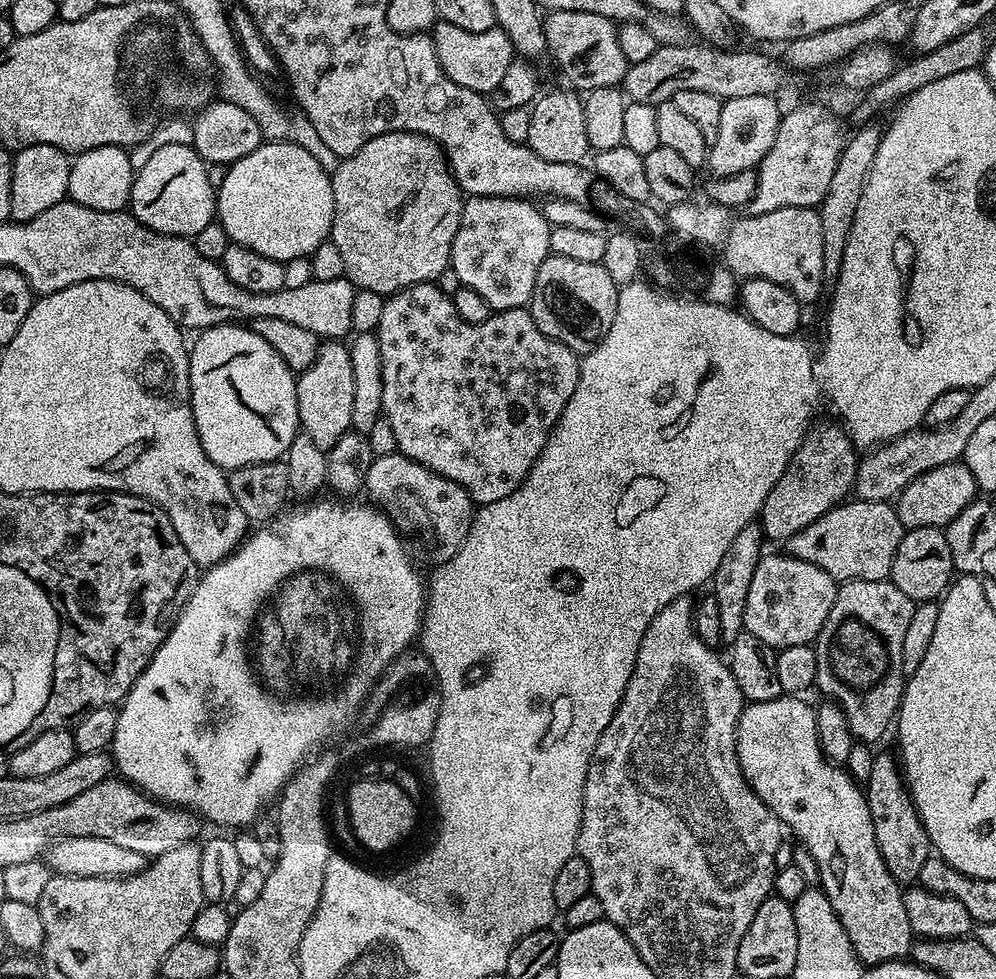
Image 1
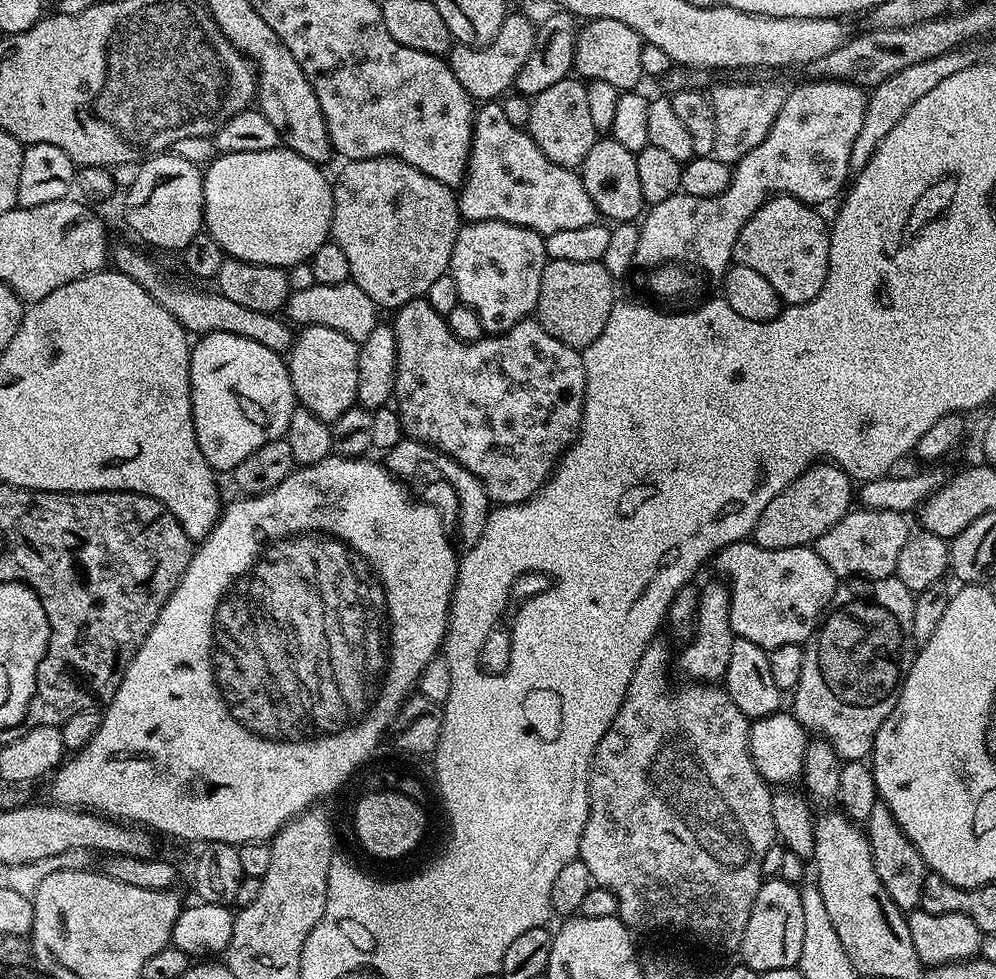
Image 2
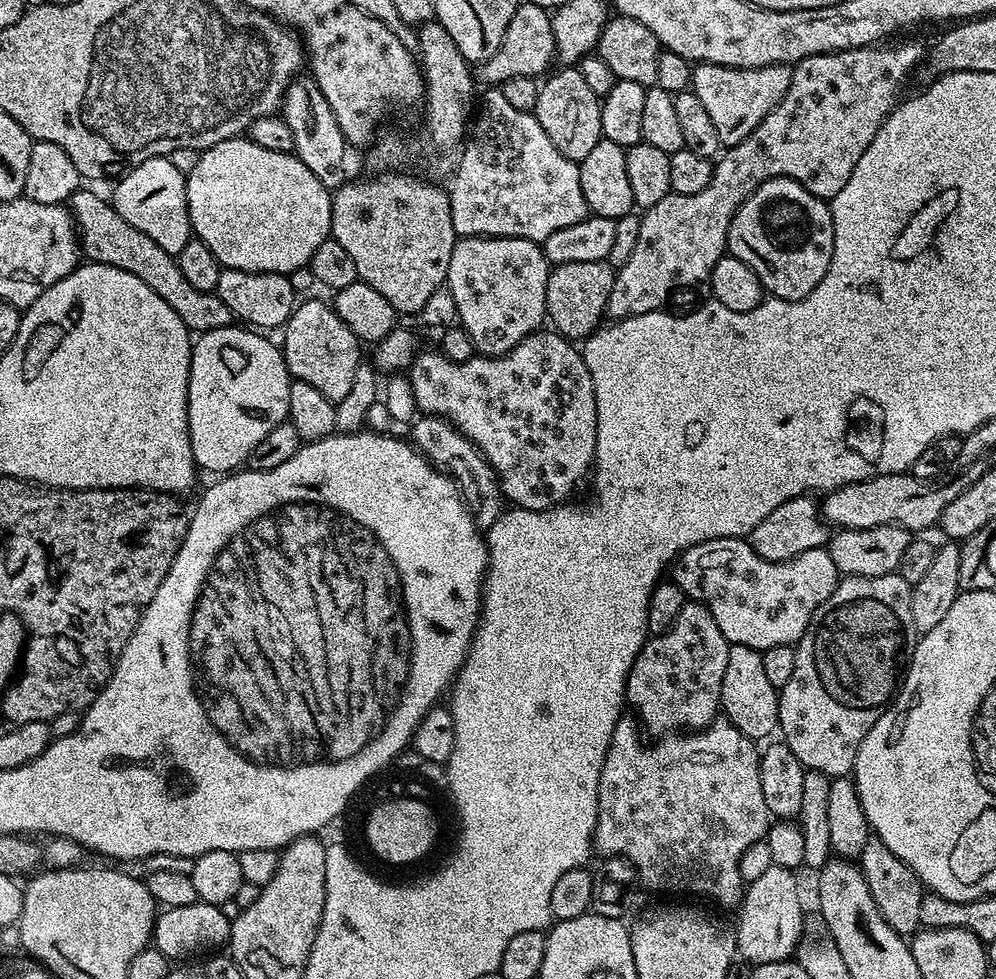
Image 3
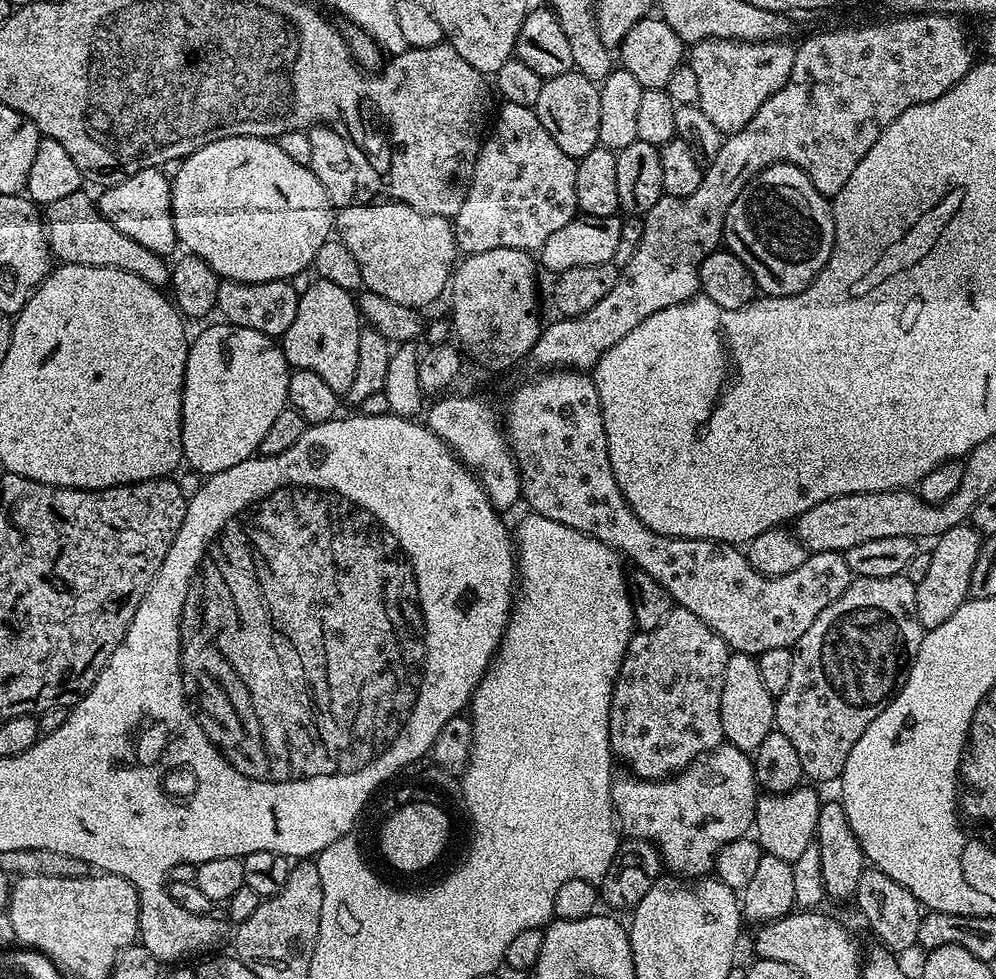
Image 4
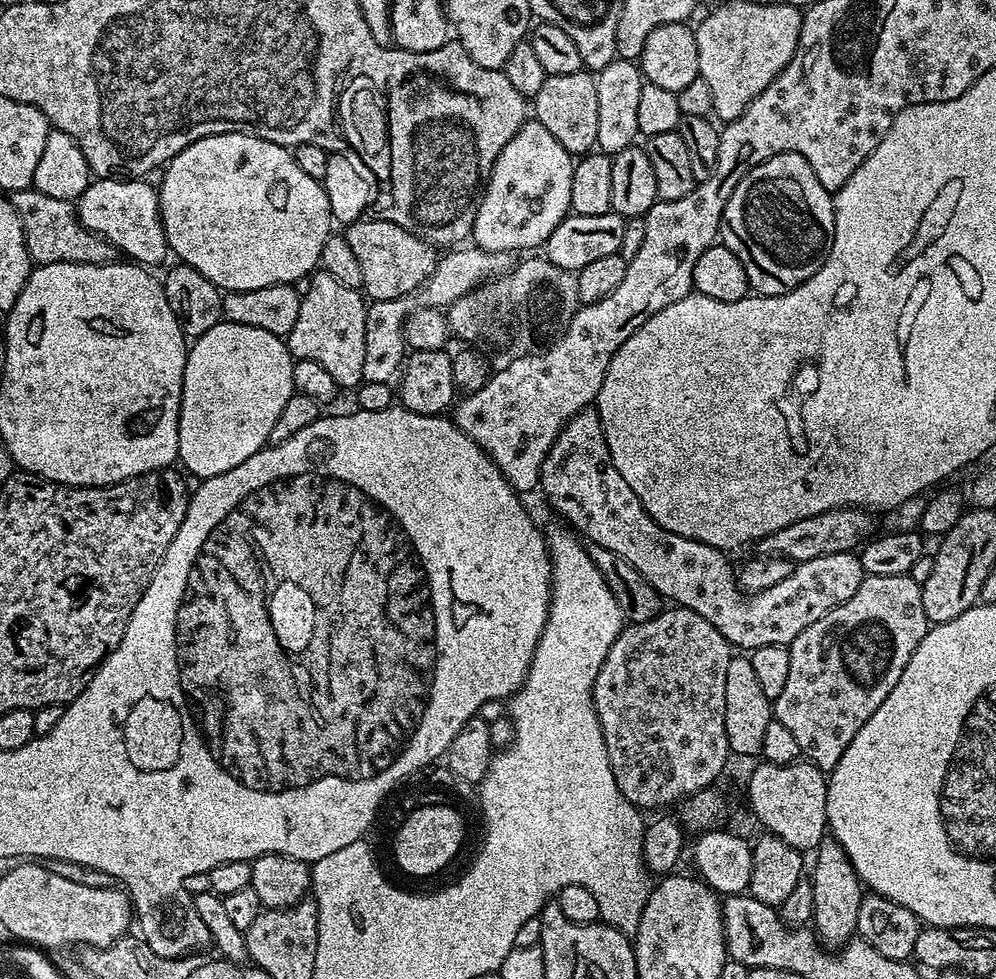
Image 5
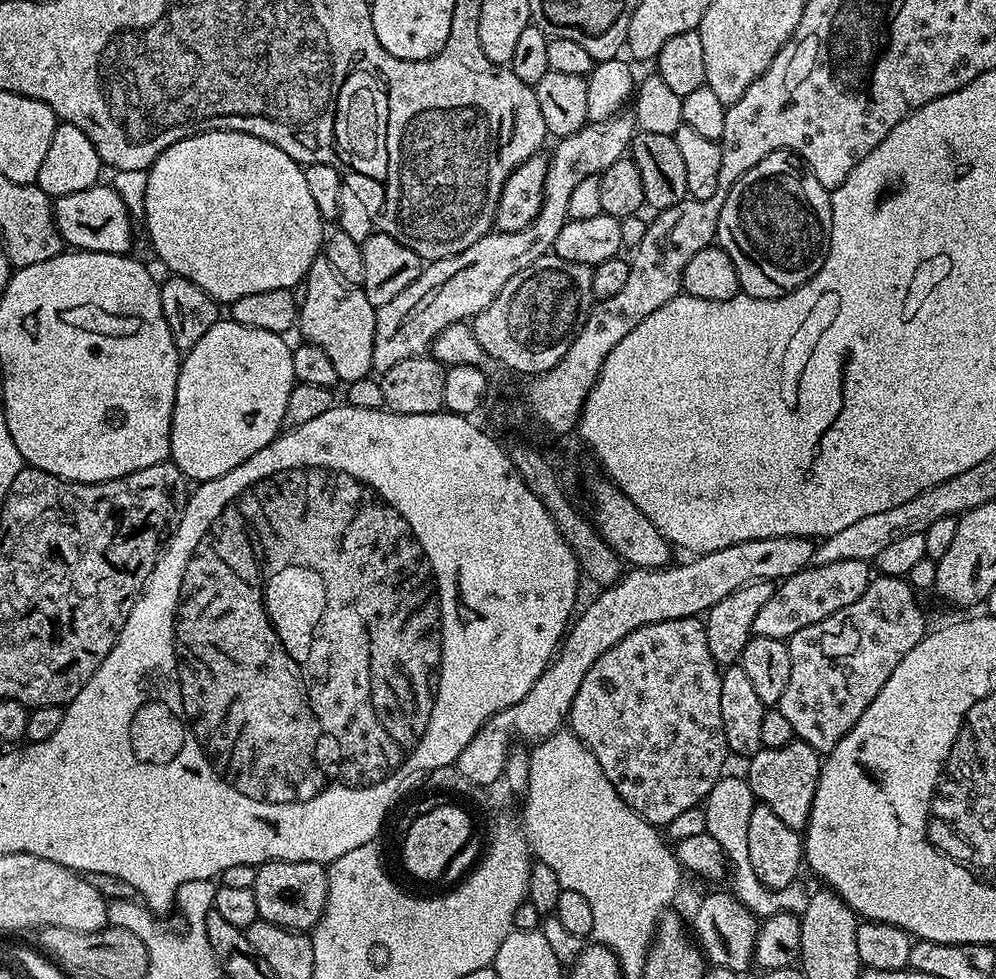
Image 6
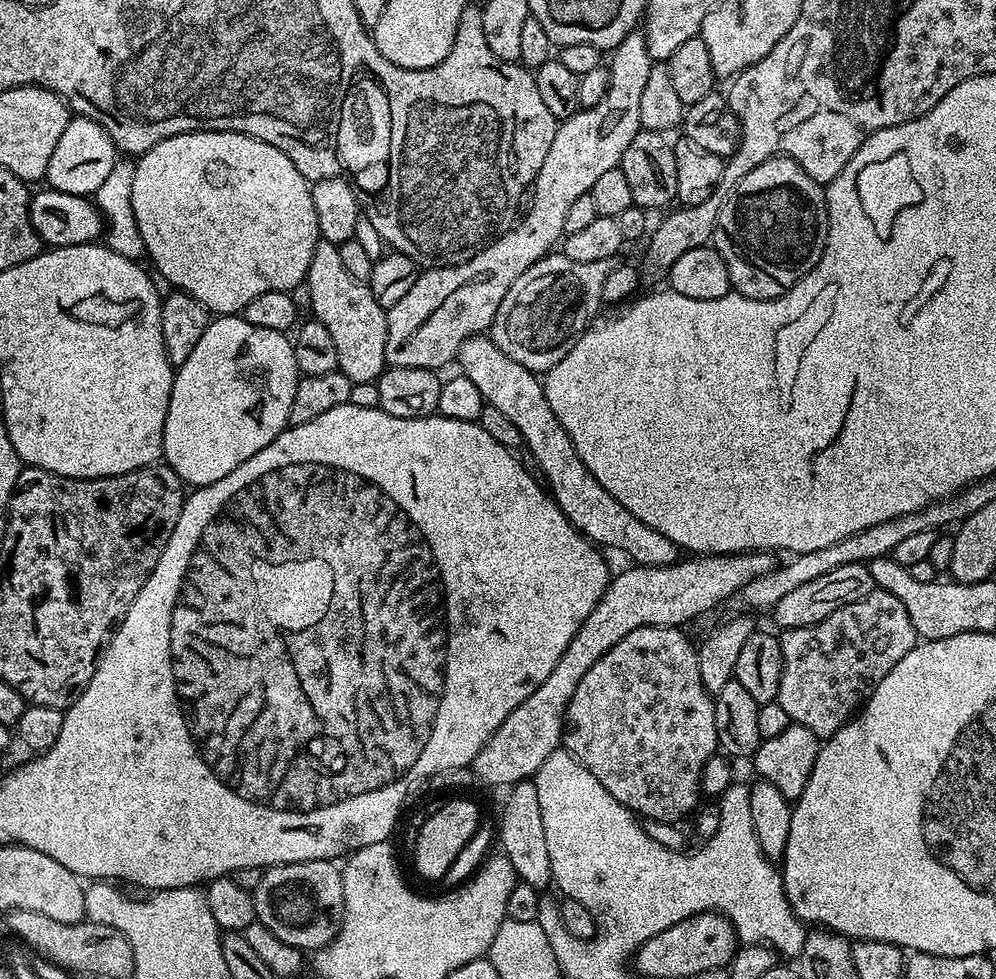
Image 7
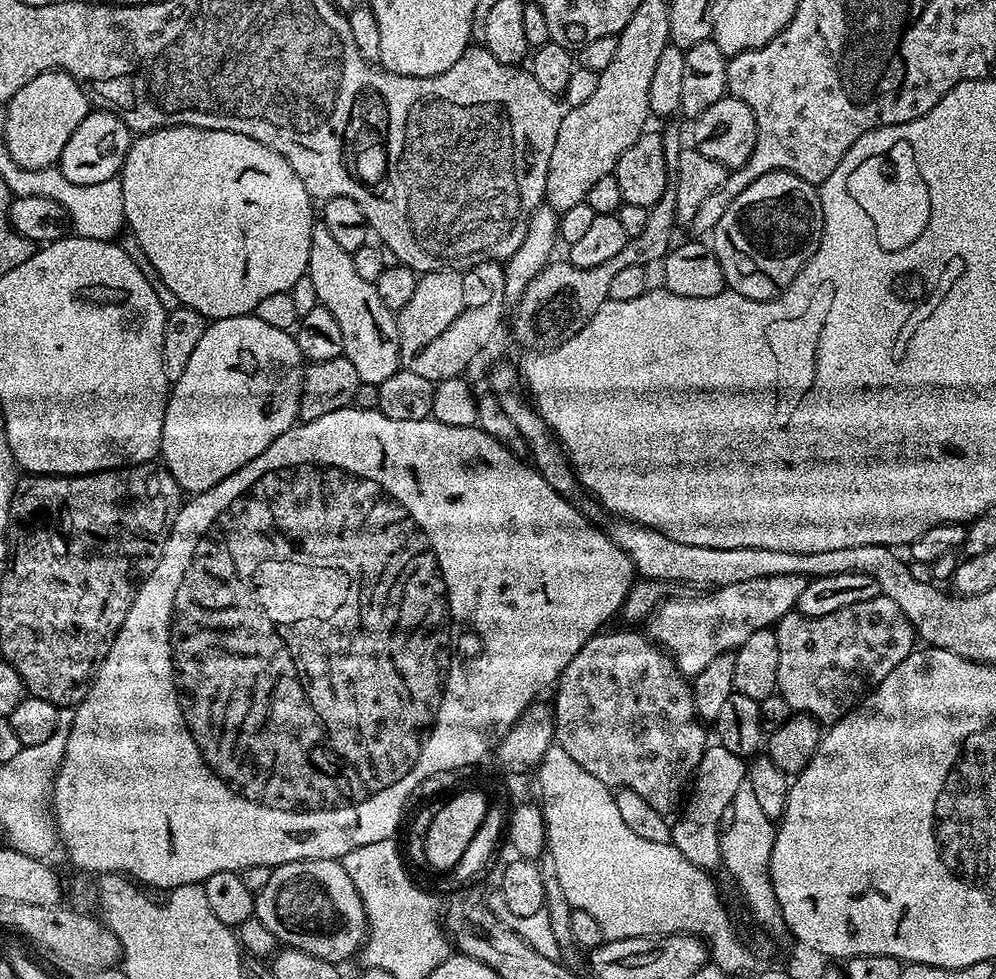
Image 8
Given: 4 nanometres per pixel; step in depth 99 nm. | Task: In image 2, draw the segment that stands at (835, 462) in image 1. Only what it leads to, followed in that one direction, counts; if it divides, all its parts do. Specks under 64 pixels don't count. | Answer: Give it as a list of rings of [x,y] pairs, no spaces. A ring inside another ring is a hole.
[[[817,462],[807,468],[801,476],[794,478],[794,482],[790,482],[790,486],[786,486],[786,490],[779,492],[774,498],[774,502],[770,502],[770,506],[766,506],[766,510],[762,510],[758,522],[752,530],[751,539],[766,550],[786,550],[787,548],[815,545],[819,536],[826,534],[826,530],[830,530],[830,526],[834,526],[834,522],[838,522],[844,517],[853,504],[854,481],[852,477],[834,463]]]

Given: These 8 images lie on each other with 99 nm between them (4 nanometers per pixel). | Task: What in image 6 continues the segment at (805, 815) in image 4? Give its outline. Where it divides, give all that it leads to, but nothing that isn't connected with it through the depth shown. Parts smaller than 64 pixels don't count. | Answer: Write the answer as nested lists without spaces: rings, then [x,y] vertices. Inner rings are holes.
[[[793,738],[786,746],[761,747],[760,751],[755,752],[747,761],[746,779],[759,803],[770,806],[770,810],[774,810],[786,826],[803,830],[808,826],[821,763],[821,753],[815,752],[806,742]]]

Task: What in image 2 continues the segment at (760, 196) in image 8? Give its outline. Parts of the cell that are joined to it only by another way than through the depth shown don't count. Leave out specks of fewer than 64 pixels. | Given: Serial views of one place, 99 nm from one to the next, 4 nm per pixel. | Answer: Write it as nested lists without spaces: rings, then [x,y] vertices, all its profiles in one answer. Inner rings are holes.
[[[773,196],[752,215],[746,226],[742,226],[736,239],[735,263],[758,270],[788,306],[810,302],[826,282],[830,224],[816,212],[819,211],[813,205],[804,204],[793,196]]]

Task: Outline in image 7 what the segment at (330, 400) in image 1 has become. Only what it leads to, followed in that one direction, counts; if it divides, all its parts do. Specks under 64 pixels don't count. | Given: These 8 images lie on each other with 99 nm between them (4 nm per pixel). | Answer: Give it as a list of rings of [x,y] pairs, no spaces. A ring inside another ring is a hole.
[[[323,239],[316,245],[314,258],[310,258],[306,283],[310,288],[311,315],[318,322],[322,322],[322,326],[326,326],[326,330],[330,330],[330,335],[334,338],[334,347],[338,350],[339,371],[344,372],[346,378],[350,378],[353,384],[379,380],[388,364],[386,358],[388,314],[385,308],[378,306],[371,288],[365,281],[350,278],[350,273],[346,271],[346,266],[342,262],[342,254],[337,245]]]

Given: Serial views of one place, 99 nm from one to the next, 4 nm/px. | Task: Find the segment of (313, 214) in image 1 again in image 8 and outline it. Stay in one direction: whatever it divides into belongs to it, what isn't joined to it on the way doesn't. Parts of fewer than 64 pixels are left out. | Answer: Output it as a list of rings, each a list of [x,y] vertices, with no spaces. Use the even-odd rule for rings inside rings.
[[[183,124],[177,128],[159,128],[153,132],[137,135],[128,147],[128,153],[124,159],[124,166],[118,173],[118,179],[122,186],[122,202],[124,203],[124,219],[127,231],[132,231],[134,239],[140,243],[146,259],[152,263],[151,271],[160,275],[159,283],[168,287],[172,296],[177,296],[179,303],[185,308],[198,310],[208,321],[225,320],[226,318],[238,318],[255,313],[258,302],[269,294],[279,292],[291,292],[298,278],[302,278],[308,270],[310,258],[310,238],[314,221],[312,221],[313,197],[308,195],[306,186],[294,174],[290,162],[282,158],[274,150],[262,146],[262,142],[254,142],[246,134],[234,134],[226,130],[206,130],[205,128],[191,128]]]

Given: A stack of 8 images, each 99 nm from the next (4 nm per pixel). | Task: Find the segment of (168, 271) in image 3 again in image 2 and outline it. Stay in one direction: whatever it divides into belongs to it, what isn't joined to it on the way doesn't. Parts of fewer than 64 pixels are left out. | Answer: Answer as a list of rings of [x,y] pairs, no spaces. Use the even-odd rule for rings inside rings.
[[[120,244],[117,248],[115,245],[110,254],[110,264],[115,271],[126,274],[126,278],[138,282],[138,286],[142,286],[142,290],[146,290],[146,294],[150,294],[154,302],[161,304],[189,334],[195,334],[197,337],[208,336],[212,332],[238,334],[242,338],[250,338],[250,342],[258,342],[258,346],[266,346],[266,350],[274,350],[281,354],[292,351],[293,329],[289,321],[279,315],[262,310],[249,310],[239,302],[230,302],[230,298],[223,296],[219,290],[203,292],[200,288],[179,284],[178,281],[171,280],[146,253],[139,252],[128,244]]]

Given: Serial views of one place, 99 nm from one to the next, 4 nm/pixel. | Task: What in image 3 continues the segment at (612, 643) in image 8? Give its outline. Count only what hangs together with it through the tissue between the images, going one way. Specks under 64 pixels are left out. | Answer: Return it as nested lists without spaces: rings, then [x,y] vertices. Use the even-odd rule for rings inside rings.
[[[686,602],[668,631],[645,640],[642,650],[634,658],[624,698],[630,712],[632,708],[631,715],[638,721],[639,727],[647,735],[649,732],[652,738],[698,732],[701,728],[708,727],[721,711],[722,674],[726,674],[729,647],[728,639],[724,637],[722,630],[718,630],[718,622],[714,622],[707,606],[699,602]]]

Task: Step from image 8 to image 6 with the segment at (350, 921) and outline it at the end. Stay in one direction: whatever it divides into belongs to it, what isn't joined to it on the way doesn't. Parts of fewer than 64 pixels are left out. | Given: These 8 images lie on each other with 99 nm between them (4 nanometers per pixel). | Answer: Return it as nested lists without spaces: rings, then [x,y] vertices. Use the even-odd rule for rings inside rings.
[[[269,860],[259,865],[251,888],[258,902],[260,919],[292,932],[307,933],[315,928],[324,913],[328,897],[328,870],[313,860]]]

